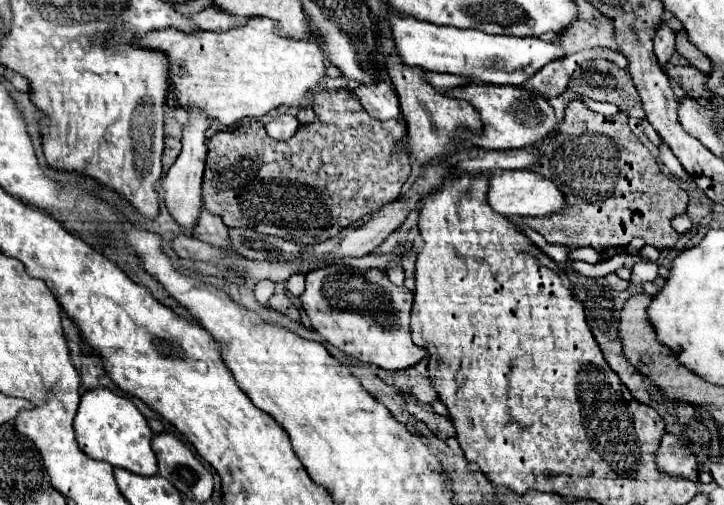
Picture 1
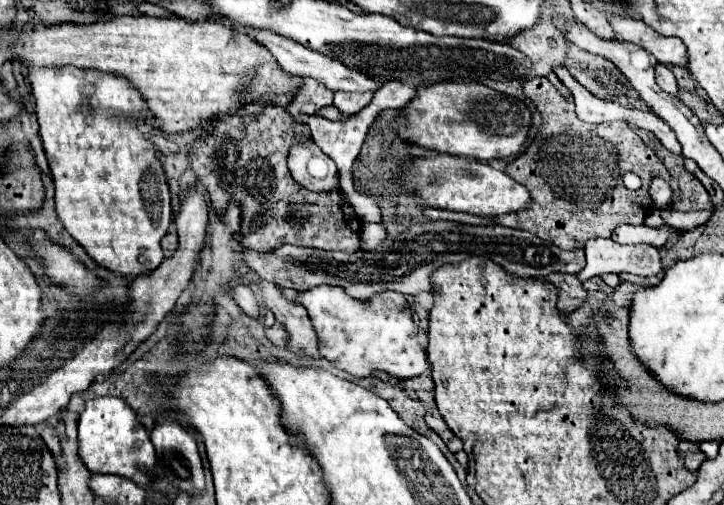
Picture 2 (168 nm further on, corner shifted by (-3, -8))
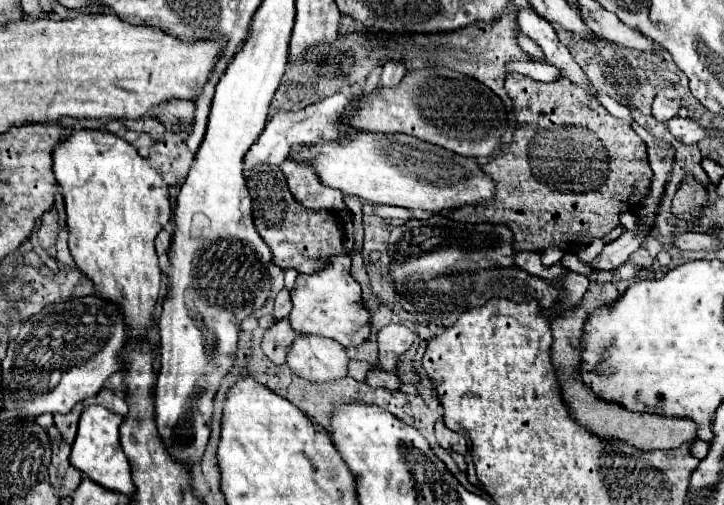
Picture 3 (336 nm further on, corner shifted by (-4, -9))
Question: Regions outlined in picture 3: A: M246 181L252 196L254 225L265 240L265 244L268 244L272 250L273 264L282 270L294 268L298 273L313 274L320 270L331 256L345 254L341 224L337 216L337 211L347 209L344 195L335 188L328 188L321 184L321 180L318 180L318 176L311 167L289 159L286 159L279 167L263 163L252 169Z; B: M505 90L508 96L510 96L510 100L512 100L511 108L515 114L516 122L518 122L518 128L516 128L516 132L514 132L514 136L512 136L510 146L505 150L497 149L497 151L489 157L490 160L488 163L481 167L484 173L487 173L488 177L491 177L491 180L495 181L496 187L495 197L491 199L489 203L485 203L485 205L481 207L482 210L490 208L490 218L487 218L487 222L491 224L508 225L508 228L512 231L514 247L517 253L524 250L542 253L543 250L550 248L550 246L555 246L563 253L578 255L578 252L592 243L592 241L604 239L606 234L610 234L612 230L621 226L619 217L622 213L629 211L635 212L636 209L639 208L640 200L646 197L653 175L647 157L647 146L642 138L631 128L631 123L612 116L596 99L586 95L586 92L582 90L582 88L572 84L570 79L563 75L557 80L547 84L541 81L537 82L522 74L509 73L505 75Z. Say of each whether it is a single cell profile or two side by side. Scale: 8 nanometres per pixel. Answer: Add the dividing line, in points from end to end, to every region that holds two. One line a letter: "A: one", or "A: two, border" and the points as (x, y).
A: two, border (279, 167), (289, 192), (297, 200), (312, 209), (323, 208), (336, 212)
B: one

